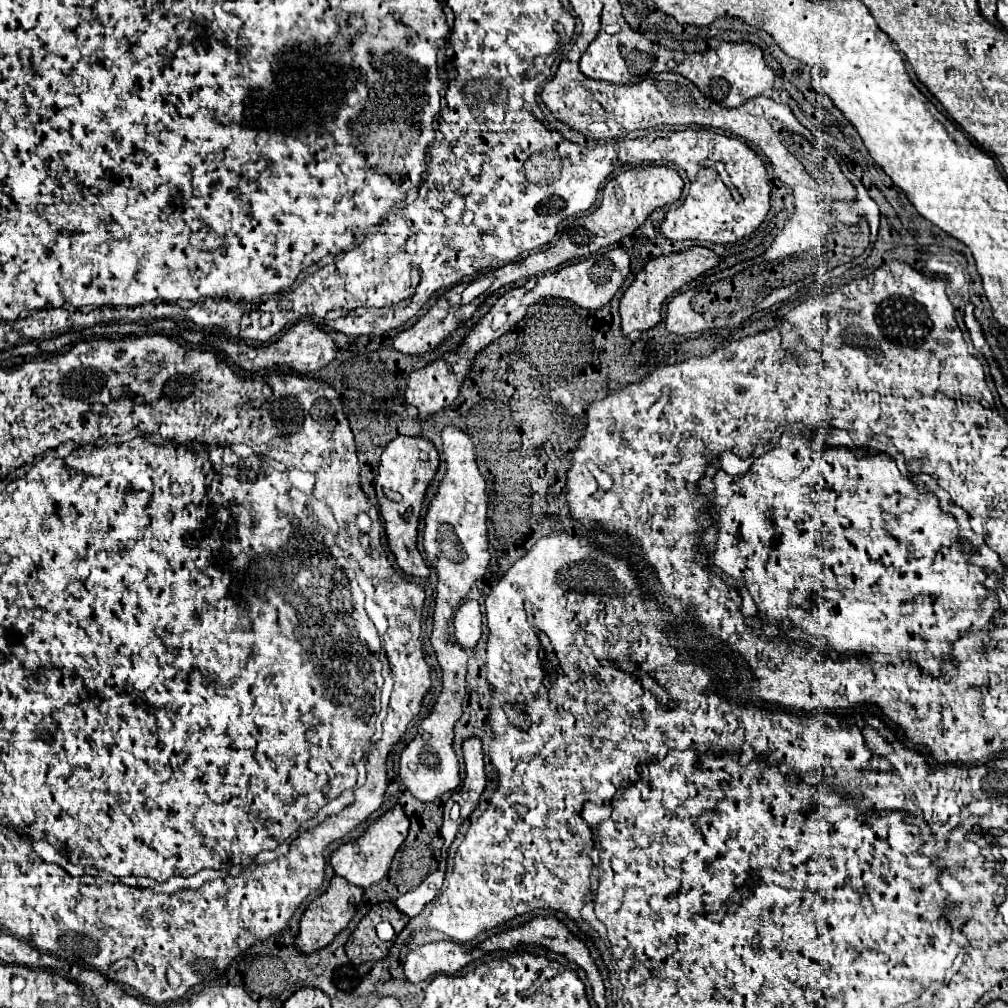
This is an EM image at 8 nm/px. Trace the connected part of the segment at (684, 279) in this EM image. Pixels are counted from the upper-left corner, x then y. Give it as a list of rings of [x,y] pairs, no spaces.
[[[694,246],[694,248],[688,248],[686,252],[678,252],[678,254],[670,254],[670,256],[660,256],[660,258],[654,258],[650,260],[644,270],[636,276],[636,280],[632,282],[632,286],[624,292],[622,300],[620,300],[620,316],[622,316],[622,332],[628,336],[630,332],[634,330],[650,330],[654,328],[662,316],[660,316],[660,310],[662,310],[662,304],[664,300],[680,290],[682,286],[686,286],[688,282],[692,282],[694,278],[698,278],[700,274],[708,272],[710,268],[718,266],[720,264],[720,258],[708,250],[708,248],[700,248],[700,246]]]

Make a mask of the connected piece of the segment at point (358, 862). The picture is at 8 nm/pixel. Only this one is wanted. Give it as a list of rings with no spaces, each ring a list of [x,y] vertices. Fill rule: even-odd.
[[[394,806],[392,810],[388,810],[384,816],[380,816],[362,836],[362,854],[360,852],[354,852],[354,844],[344,844],[340,846],[330,862],[334,866],[334,872],[342,878],[346,878],[348,882],[360,886],[360,888],[370,888],[372,884],[380,882],[388,872],[390,872],[390,864],[392,864],[392,858],[394,854],[398,852],[398,848],[402,846],[402,842],[406,840],[408,836],[408,816],[404,814],[404,810],[400,806]]]

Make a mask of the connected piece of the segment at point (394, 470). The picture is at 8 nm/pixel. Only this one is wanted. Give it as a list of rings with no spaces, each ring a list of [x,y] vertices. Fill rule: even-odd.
[[[398,436],[396,440],[392,440],[386,446],[386,450],[382,454],[380,468],[378,468],[376,496],[378,496],[382,518],[386,522],[388,544],[396,556],[398,566],[410,576],[428,578],[428,574],[430,574],[422,554],[416,548],[416,534],[418,534],[418,522],[420,522],[420,510],[422,510],[424,494],[426,494],[426,488],[430,486],[430,482],[434,480],[438,466],[440,466],[440,454],[430,440]],[[392,492],[400,494],[400,500],[390,498],[388,494],[392,494]]]

